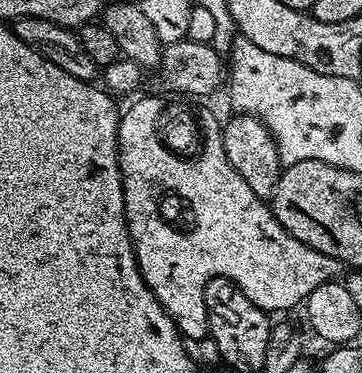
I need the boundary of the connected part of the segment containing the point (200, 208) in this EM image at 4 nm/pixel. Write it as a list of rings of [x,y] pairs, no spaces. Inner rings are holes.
[[[144,96],[141,100],[134,101],[128,109],[125,107],[120,118],[120,128],[116,132],[116,151],[120,153],[120,177],[124,187],[124,217],[128,223],[128,236],[132,239],[132,248],[136,252],[136,265],[139,266],[142,278],[151,288],[154,298],[158,298],[162,310],[166,310],[166,314],[172,319],[174,326],[184,339],[202,339],[208,336],[208,315],[204,309],[204,288],[216,276],[233,280],[244,291],[246,298],[250,298],[250,302],[254,302],[254,306],[263,308],[269,314],[275,314],[275,312],[282,311],[283,308],[294,307],[299,300],[300,303],[307,301],[311,292],[318,290],[318,286],[339,281],[345,275],[346,265],[341,260],[323,256],[318,250],[295,240],[285,228],[281,228],[271,207],[261,197],[256,196],[254,190],[250,190],[250,186],[246,186],[242,174],[238,174],[238,170],[234,170],[234,166],[230,166],[230,158],[226,158],[222,124],[221,121],[216,121],[216,116],[210,109],[204,108],[198,112],[199,135],[202,137],[202,143],[195,154],[187,156],[172,152],[160,139],[158,121],[165,108],[165,102],[163,103],[156,96]]]

